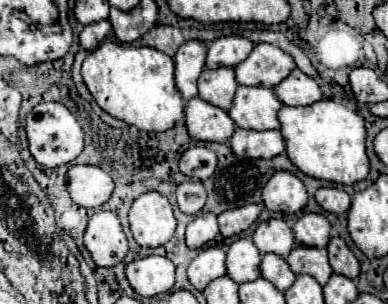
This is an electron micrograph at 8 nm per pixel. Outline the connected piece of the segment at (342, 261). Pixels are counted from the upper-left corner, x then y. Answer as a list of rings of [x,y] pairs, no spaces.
[[[342,237],[330,239],[328,255],[330,255],[330,267],[332,267],[334,273],[346,275],[350,279],[356,279],[360,275],[360,263],[354,257],[354,253],[348,249],[348,245]]]

